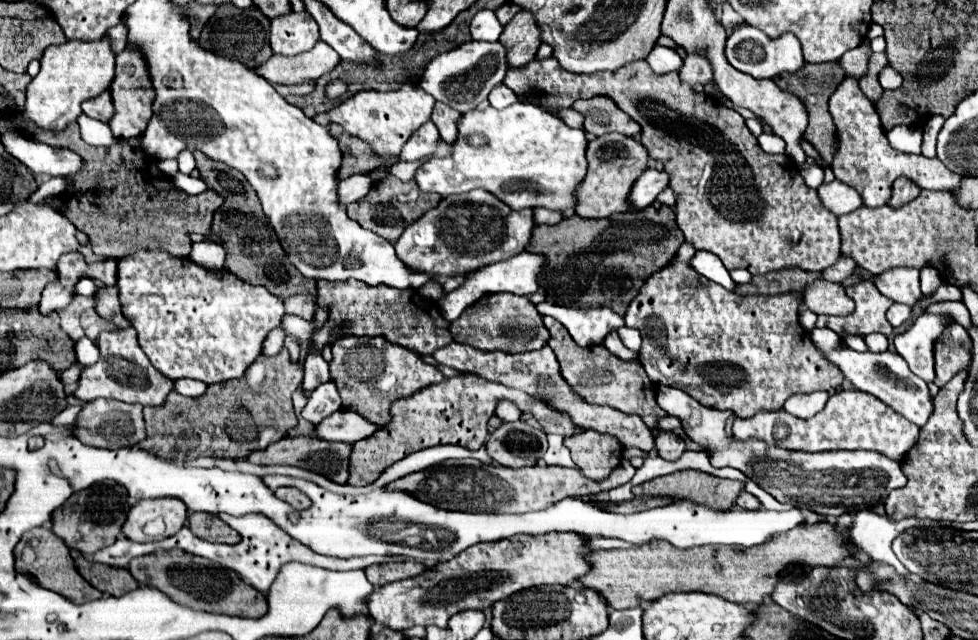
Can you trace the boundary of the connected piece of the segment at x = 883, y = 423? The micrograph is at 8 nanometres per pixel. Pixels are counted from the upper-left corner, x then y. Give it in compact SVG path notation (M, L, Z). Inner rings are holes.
M838 390L828 398L824 410L808 420L790 416L786 410L758 412L756 416L734 420L734 438L746 442L750 438L762 440L770 446L780 446L786 450L820 452L820 450L876 450L892 460L902 460L906 452L918 442L918 426L902 420L890 406L878 398L860 390Z

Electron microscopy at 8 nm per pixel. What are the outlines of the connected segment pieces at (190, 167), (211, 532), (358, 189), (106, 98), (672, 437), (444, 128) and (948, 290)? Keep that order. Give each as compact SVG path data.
M184 150L178 156L178 164L180 164L180 172L182 174L190 174L196 168L196 162L192 154L188 150Z
M194 512L188 516L188 522L190 522L190 530L194 530L194 534L202 540L224 542L224 544L238 544L240 542L240 534L214 514Z
M354 174L346 180L340 180L340 184L338 184L338 204L348 206L352 202L358 202L360 198L366 196L370 186L372 186L372 182L366 174Z
M102 92L100 96L92 98L90 102L82 104L82 110L86 116L100 120L100 122L110 122L110 118L114 116L114 104L112 104L112 96L110 92Z
M662 430L662 432L656 434L654 442L656 442L658 454L662 458L666 458L666 460L678 460L680 454L682 454L682 450L686 450L684 440L680 436L676 436L674 432L664 432Z
M436 102L436 104L434 104L434 110L432 110L430 120L438 126L442 140L446 140L448 144L454 142L454 138L458 136L456 122L458 122L460 116L462 116L462 114L458 114L458 110L454 110L454 108L450 108L450 106L442 104L442 102Z
M942 284L934 296L922 298L922 306L926 308L930 302L942 302L942 300L958 300L958 302L962 302L962 292L960 292L960 288L950 286L950 284Z

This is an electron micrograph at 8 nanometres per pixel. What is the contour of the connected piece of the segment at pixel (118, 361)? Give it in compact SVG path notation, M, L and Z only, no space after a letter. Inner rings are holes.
M134 328L102 332L98 338L98 348L102 354L100 362L82 370L80 386L74 392L74 396L80 400L92 402L96 398L114 398L120 402L138 402L142 406L160 406L174 388L172 380L162 376L162 372L158 372L146 358Z

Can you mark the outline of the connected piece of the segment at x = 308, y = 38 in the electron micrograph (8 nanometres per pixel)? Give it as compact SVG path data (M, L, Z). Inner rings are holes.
M292 12L272 20L270 46L274 54L292 56L314 48L320 40L320 30L316 20L308 12Z

